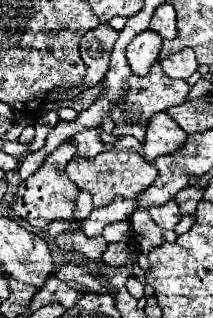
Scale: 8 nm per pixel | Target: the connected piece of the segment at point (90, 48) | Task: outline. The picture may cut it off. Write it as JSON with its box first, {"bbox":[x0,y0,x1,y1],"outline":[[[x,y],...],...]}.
{"bbox":[80,23,118,87],"outline":[[[100,23],[94,31],[88,31],[80,41],[80,55],[86,65],[86,77],[82,87],[94,87],[102,81],[108,71],[110,53],[114,41],[118,39],[118,31],[112,29],[108,23]]]}

